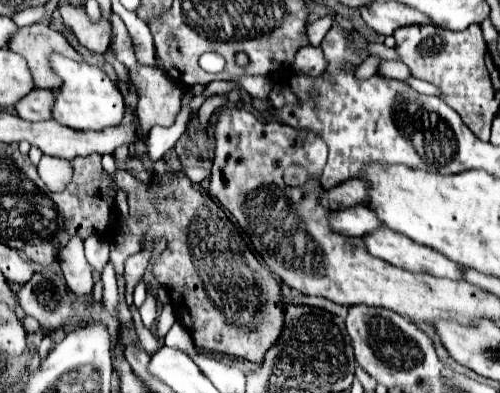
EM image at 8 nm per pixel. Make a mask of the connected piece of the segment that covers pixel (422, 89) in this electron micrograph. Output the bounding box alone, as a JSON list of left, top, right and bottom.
[407,77,439,97]

